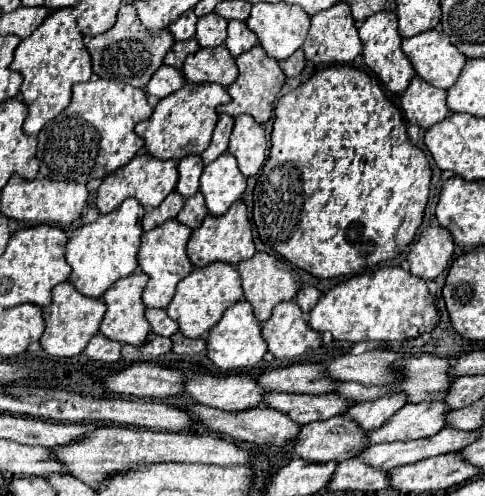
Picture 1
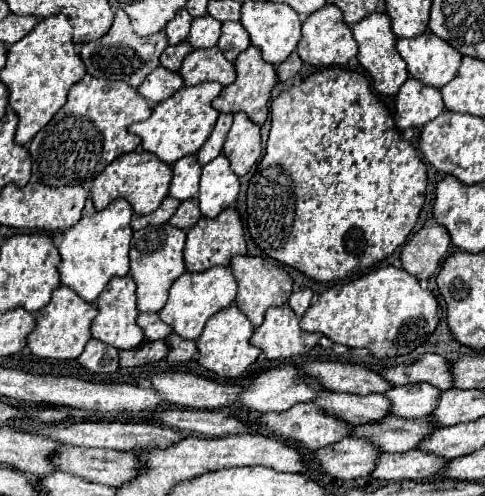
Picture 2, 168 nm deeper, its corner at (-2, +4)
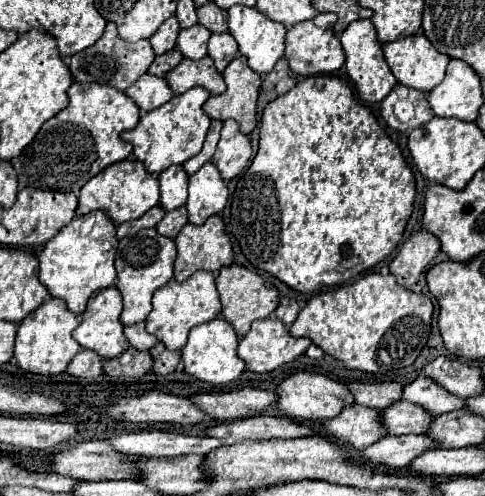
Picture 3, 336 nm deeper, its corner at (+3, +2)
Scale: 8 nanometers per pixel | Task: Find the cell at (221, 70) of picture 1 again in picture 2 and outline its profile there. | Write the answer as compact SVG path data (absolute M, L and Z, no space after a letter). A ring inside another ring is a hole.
M217 46L193 50L191 54L187 54L181 64L179 74L187 86L207 82L207 80L215 80L215 82L227 86L237 78L233 64L229 60L225 60L223 52L219 52Z

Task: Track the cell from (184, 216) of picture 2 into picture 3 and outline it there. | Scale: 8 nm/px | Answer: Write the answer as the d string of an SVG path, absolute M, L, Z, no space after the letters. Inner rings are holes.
M180 206L172 212L166 212L166 216L158 222L156 230L158 234L166 236L166 238L176 238L176 234L182 230L182 226L188 222L188 216L186 216L186 208Z

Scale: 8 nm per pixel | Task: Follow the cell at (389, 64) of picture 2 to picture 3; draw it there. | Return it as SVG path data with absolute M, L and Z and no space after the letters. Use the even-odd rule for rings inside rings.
M356 20L348 26L348 30L340 36L344 54L346 54L346 70L350 80L354 82L354 88L358 92L358 98L364 102L380 102L382 98L386 98L386 94L394 88L396 78L390 72L384 54L382 54L382 44L378 44L376 40L376 30L372 26L370 20Z

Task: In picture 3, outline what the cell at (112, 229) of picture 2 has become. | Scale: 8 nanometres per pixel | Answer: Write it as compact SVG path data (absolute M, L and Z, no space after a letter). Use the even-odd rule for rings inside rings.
M90 212L86 216L76 216L68 222L60 232L44 244L40 252L40 282L48 288L52 298L60 298L66 302L68 310L74 314L82 314L86 310L88 298L114 284L116 270L114 270L114 254L118 248L116 226L114 222L102 212Z

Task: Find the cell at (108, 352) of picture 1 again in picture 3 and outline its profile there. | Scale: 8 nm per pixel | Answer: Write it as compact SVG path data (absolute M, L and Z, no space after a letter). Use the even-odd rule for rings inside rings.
M80 350L72 362L68 364L68 370L66 370L70 376L76 376L76 378L86 378L86 380L92 380L96 376L102 374L102 358L92 352L92 350Z

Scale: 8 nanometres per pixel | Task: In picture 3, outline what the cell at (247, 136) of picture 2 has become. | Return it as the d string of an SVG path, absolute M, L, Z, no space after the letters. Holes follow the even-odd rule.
M226 120L220 132L220 142L212 156L212 164L218 168L224 182L236 178L246 166L252 156L252 144L248 136L238 130L238 124Z

